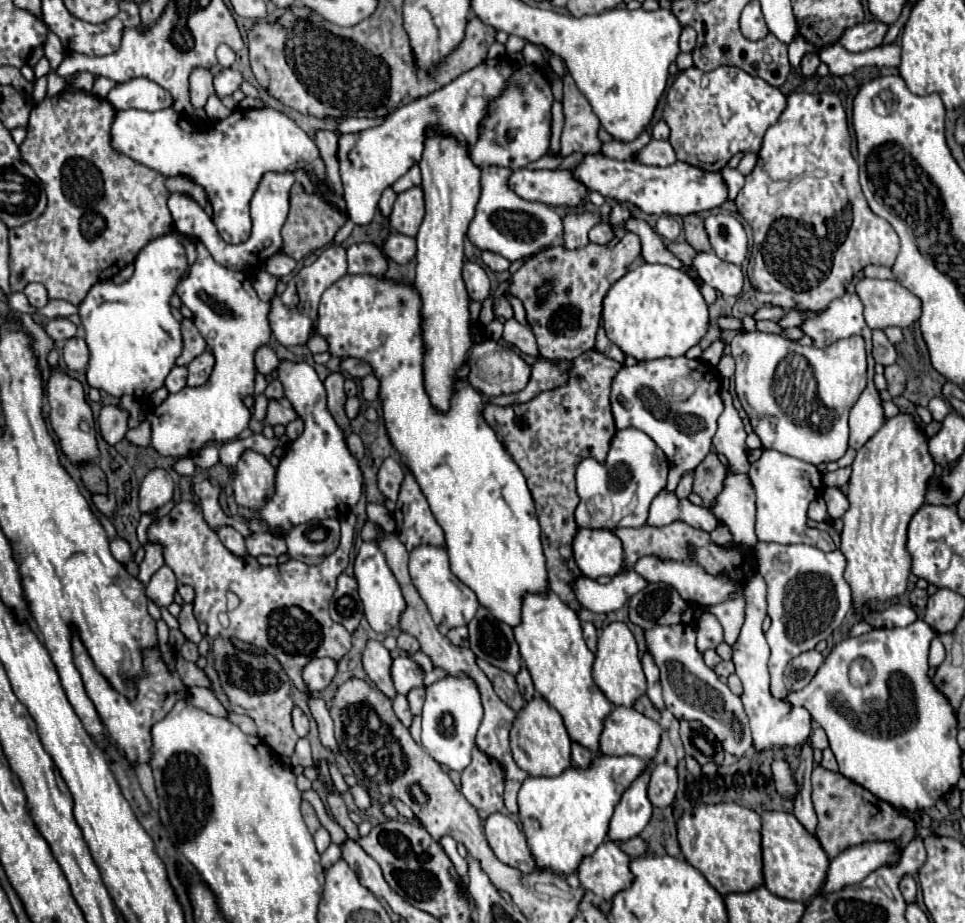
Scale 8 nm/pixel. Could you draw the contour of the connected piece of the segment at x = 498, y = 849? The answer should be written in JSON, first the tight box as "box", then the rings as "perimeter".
{"box":[485,813,539,875],"perimeter":[[[493,813],[485,821],[485,837],[487,837],[489,847],[493,849],[495,857],[501,863],[505,863],[513,869],[519,869],[523,875],[531,875],[531,873],[539,871],[523,831],[509,815]]]}

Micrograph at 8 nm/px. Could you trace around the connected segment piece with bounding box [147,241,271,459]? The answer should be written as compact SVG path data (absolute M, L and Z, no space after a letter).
M197 241L197 261L195 261L195 265L191 265L187 277L179 281L177 295L181 297L183 305L187 305L193 311L195 327L199 329L201 337L207 341L211 353L219 355L219 359L217 359L215 369L213 369L213 373L211 373L211 377L205 385L185 387L179 393L169 395L159 407L155 407L153 411L147 413L147 421L151 423L151 445L155 447L157 453L169 455L169 457L175 457L175 459L193 455L207 443L231 441L247 427L251 413L243 405L243 397L253 393L253 385L255 385L253 353L257 351L257 347L269 343L269 339L271 339L271 327L269 327L271 305L257 297L253 283L247 275L217 265L215 259L211 257L211 253L207 251L207 247L201 241Z

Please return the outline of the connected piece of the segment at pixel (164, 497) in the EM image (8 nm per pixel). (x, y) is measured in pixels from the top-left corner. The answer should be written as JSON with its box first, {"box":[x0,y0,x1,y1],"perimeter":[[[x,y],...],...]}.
{"box":[139,469,173,511],"perimeter":[[[153,469],[145,475],[141,489],[139,489],[139,509],[155,511],[157,507],[165,505],[173,497],[173,479],[165,469]]]}

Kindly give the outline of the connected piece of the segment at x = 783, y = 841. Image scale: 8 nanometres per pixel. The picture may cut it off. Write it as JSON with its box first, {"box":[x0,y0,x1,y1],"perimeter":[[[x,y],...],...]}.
{"box":[761,811,829,903],"perimeter":[[[765,811],[761,815],[761,855],[763,855],[763,879],[765,887],[783,899],[807,903],[815,897],[823,885],[829,859],[813,835],[807,835],[803,825],[791,813]]]}

